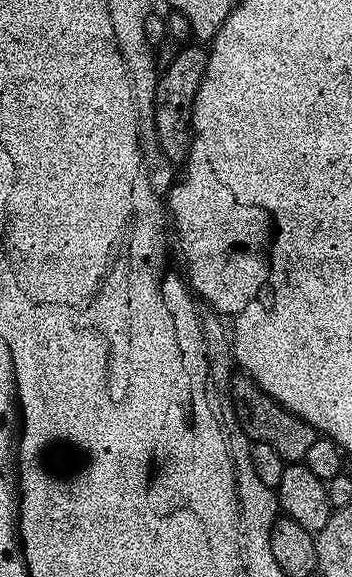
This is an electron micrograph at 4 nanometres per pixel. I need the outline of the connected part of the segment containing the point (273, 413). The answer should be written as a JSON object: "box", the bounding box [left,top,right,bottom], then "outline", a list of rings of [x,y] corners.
{"box":[229,373,319,461],"outline":[[[237,373],[230,379],[229,400],[233,403],[233,412],[241,432],[253,443],[271,445],[271,449],[275,449],[275,453],[279,453],[279,457],[286,461],[304,460],[307,449],[311,449],[311,445],[319,438],[312,425],[283,409],[279,401],[263,393],[263,389],[259,389],[257,382],[247,374]]]}

